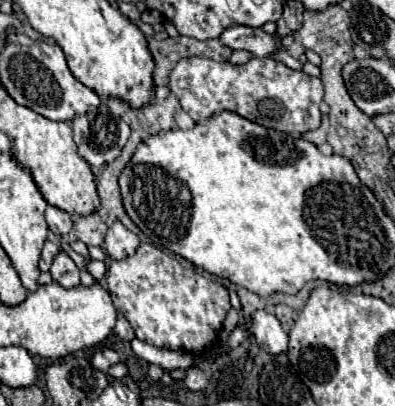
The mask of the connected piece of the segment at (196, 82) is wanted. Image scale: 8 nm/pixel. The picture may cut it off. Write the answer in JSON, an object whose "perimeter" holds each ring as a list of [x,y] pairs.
{"perimeter":[[[183,58],[169,76],[169,88],[179,98],[181,108],[195,120],[207,120],[219,112],[235,112],[241,118],[259,122],[285,134],[309,132],[319,128],[323,84],[305,72],[295,72],[273,58],[251,58],[247,64],[233,66],[209,58]]]}

